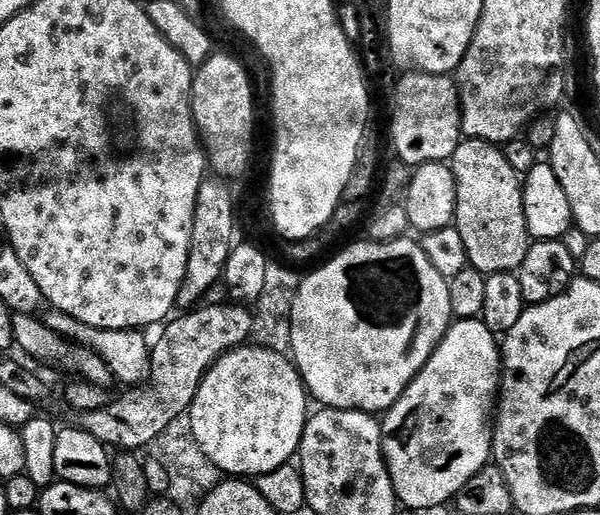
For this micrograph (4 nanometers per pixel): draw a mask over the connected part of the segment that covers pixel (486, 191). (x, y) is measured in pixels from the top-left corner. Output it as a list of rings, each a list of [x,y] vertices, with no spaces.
[[[467,138],[449,161],[457,181],[457,224],[459,236],[467,247],[470,267],[484,274],[519,270],[531,251],[533,237],[527,229],[523,209],[523,185],[520,173],[506,161],[502,147],[488,144],[486,140]]]

